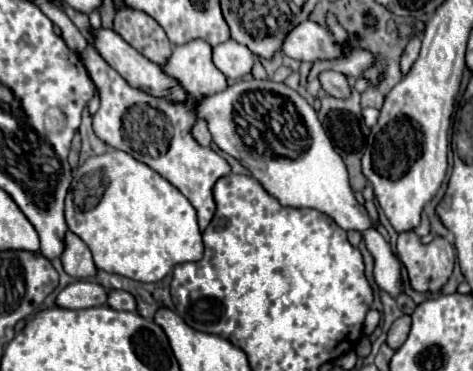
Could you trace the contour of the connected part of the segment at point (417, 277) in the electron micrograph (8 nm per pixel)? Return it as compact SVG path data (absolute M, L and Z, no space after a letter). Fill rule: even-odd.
M402 232L398 236L396 248L398 248L402 262L408 268L412 288L418 290L418 292L438 292L446 284L446 280L450 278L450 274L454 270L454 258L456 258L454 246L442 236L436 236L430 244L422 244L420 238L414 232Z

